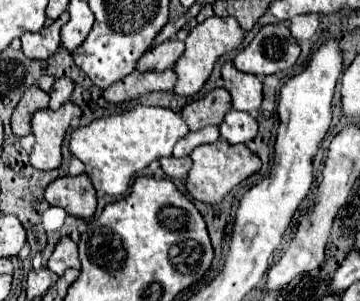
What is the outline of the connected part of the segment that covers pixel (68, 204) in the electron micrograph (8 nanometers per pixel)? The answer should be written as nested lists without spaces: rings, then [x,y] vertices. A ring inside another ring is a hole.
[[[84,173],[76,177],[66,175],[66,177],[52,181],[44,197],[50,205],[58,205],[66,209],[66,213],[72,217],[80,217],[80,219],[94,217],[96,189],[92,187],[92,181]]]

